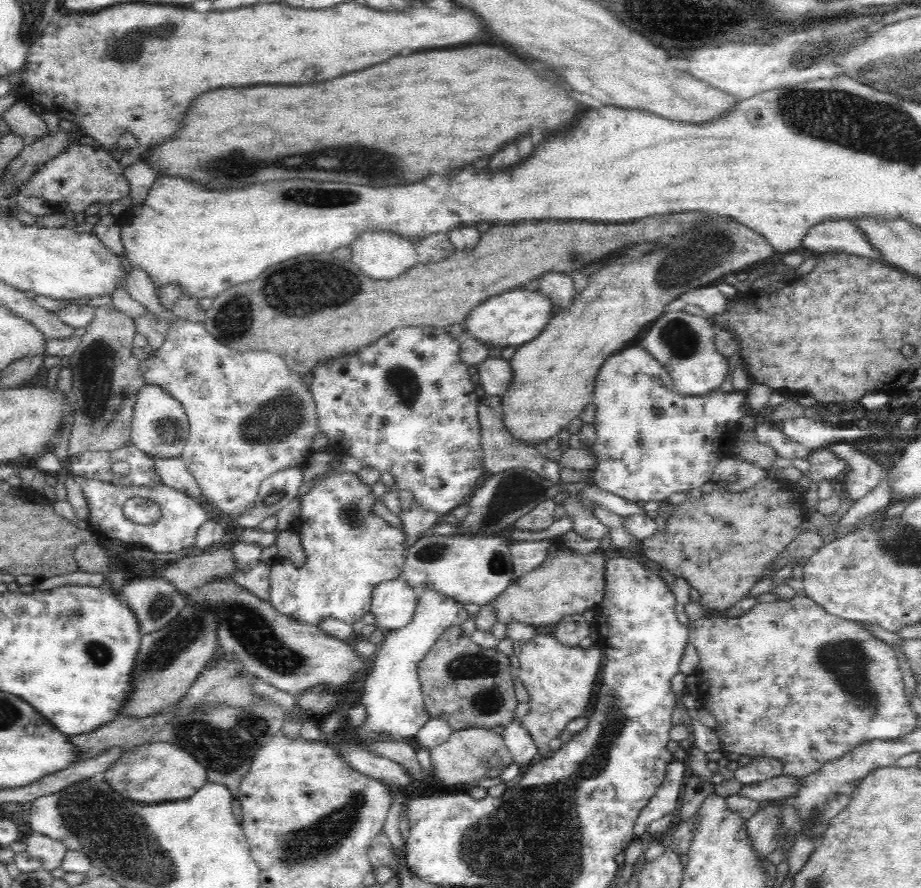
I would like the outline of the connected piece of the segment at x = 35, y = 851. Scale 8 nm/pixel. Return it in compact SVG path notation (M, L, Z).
M34 832L25 844L25 851L30 858L40 861L41 869L53 871L61 868L67 851L63 842Z

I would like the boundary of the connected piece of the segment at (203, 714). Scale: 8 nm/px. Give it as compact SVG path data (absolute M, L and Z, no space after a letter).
M258 697L248 706L228 706L227 704L206 704L192 706L188 712L177 714L181 704L170 706L166 711L154 716L120 716L90 734L72 735L70 741L79 750L81 758L99 757L111 748L129 751L152 742L176 744L192 755L206 769L208 783L222 784L232 795L238 794L240 780L248 772L252 757L266 740L272 738L282 728L285 711L273 700Z

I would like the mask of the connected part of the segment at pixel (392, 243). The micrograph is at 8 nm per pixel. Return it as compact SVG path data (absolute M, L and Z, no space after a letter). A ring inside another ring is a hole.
M363 232L351 249L351 261L372 280L394 280L418 264L414 244L392 232Z

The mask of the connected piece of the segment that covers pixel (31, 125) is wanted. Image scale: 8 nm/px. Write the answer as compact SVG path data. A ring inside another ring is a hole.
M18 99L2 114L2 121L10 127L13 134L28 141L50 134L39 113Z

